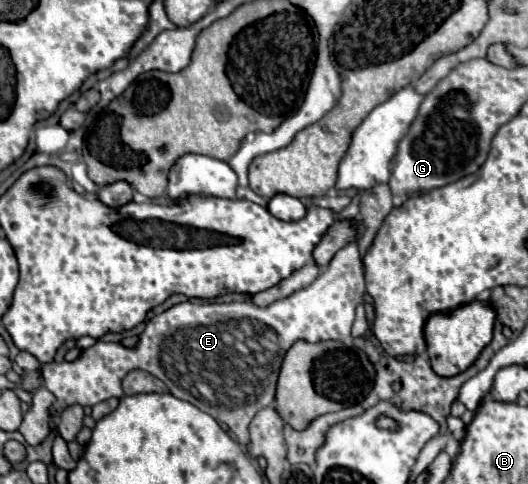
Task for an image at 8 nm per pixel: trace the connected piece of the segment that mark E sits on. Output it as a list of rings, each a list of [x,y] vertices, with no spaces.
[[[348,243],[334,255],[334,259],[328,263],[328,269],[324,269],[312,285],[292,293],[290,297],[278,299],[268,307],[258,307],[254,303],[206,303],[206,305],[194,305],[188,301],[178,303],[148,321],[136,347],[96,341],[92,347],[84,349],[76,361],[39,364],[38,367],[42,370],[46,389],[56,397],[58,413],[62,413],[70,405],[94,407],[96,403],[106,401],[110,397],[120,399],[124,395],[122,380],[126,377],[126,373],[142,369],[164,381],[164,385],[174,397],[188,401],[200,411],[212,415],[216,421],[226,423],[230,431],[238,437],[240,445],[248,445],[248,425],[260,409],[270,407],[274,403],[276,377],[280,371],[282,357],[290,349],[290,345],[298,339],[304,339],[308,343],[318,343],[328,339],[346,341],[350,337],[350,329],[354,323],[354,309],[358,303],[362,303],[362,295],[364,295],[362,259],[356,243]]]

